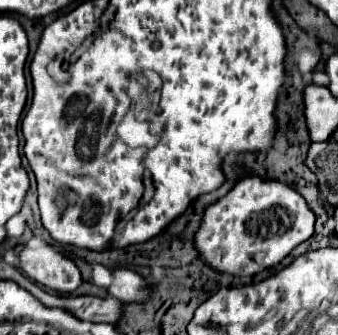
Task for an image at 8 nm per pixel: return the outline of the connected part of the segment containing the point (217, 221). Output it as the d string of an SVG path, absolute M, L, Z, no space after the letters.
M246 175L218 201L206 207L200 229L194 235L194 249L200 259L218 273L252 277L278 265L296 245L314 233L314 213L306 201L288 185Z

